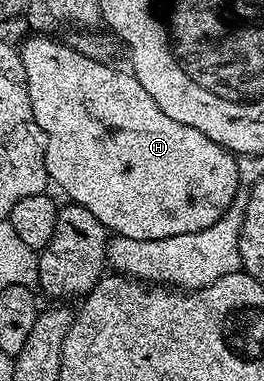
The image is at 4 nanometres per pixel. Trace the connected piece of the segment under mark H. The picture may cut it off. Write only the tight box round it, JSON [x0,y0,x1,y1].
[19,33,242,240]

